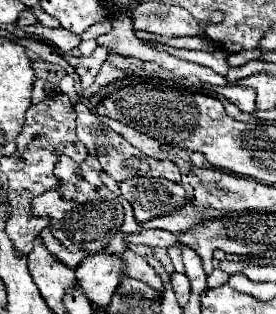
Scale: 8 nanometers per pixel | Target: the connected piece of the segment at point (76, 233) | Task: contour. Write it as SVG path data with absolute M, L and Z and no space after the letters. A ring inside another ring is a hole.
M60 156L54 166L54 176L58 178L58 186L48 190L46 194L38 196L32 202L30 216L46 216L50 218L50 232L52 236L66 246L70 252L98 252L106 248L108 240L120 230L124 220L124 208L118 202L118 196L108 190L98 174L100 162L94 156L86 156L84 162L74 162L68 156Z

